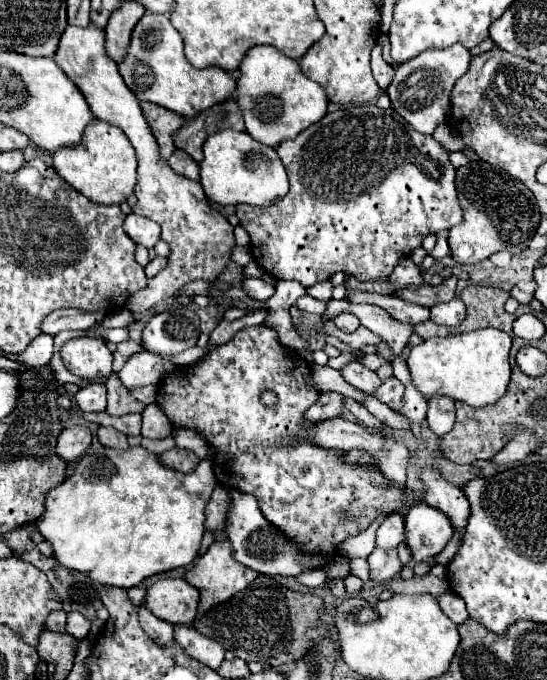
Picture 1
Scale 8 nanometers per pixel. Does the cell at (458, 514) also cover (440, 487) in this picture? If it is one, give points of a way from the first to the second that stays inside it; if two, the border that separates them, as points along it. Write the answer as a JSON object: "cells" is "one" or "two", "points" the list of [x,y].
{"cells":"one","points":[[451,498]]}

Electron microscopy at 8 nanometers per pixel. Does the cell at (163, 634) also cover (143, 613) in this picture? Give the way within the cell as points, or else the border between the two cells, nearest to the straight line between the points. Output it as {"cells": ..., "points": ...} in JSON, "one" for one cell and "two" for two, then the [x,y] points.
{"cells":"one","points":[[155,625]]}

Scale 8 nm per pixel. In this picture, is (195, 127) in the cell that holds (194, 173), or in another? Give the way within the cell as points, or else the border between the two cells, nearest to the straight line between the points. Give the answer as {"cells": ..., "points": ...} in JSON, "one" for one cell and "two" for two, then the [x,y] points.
{"cells":"two","points":[[177,149],[184,150],[184,152],[187,152],[188,154],[190,154],[190,156],[193,156],[196,162],[200,163]]}

